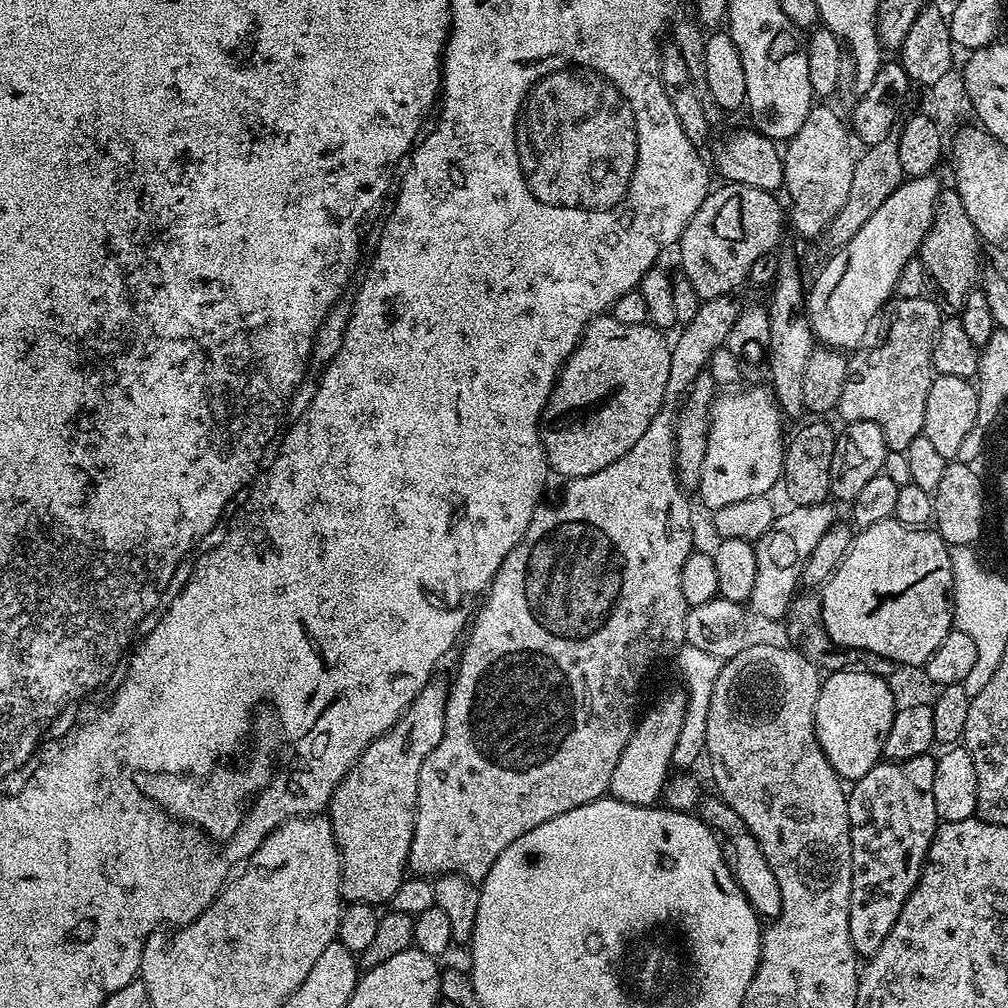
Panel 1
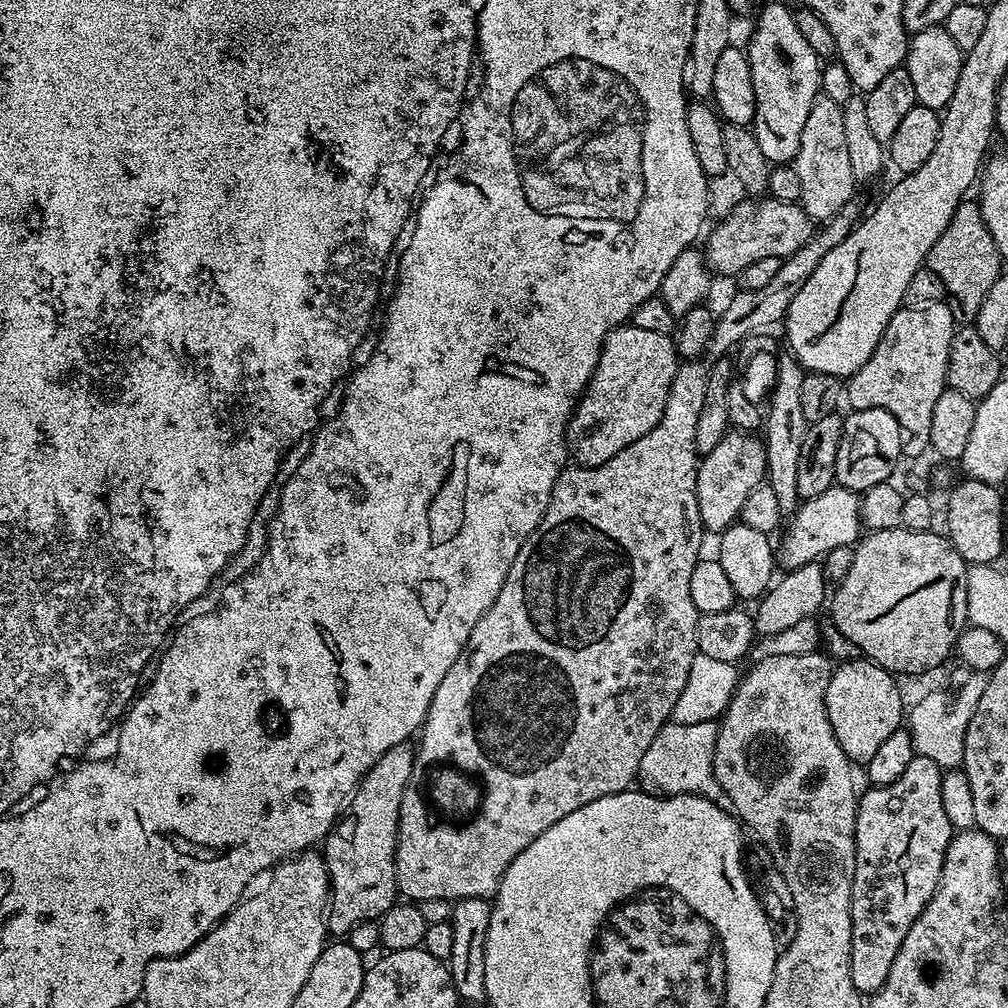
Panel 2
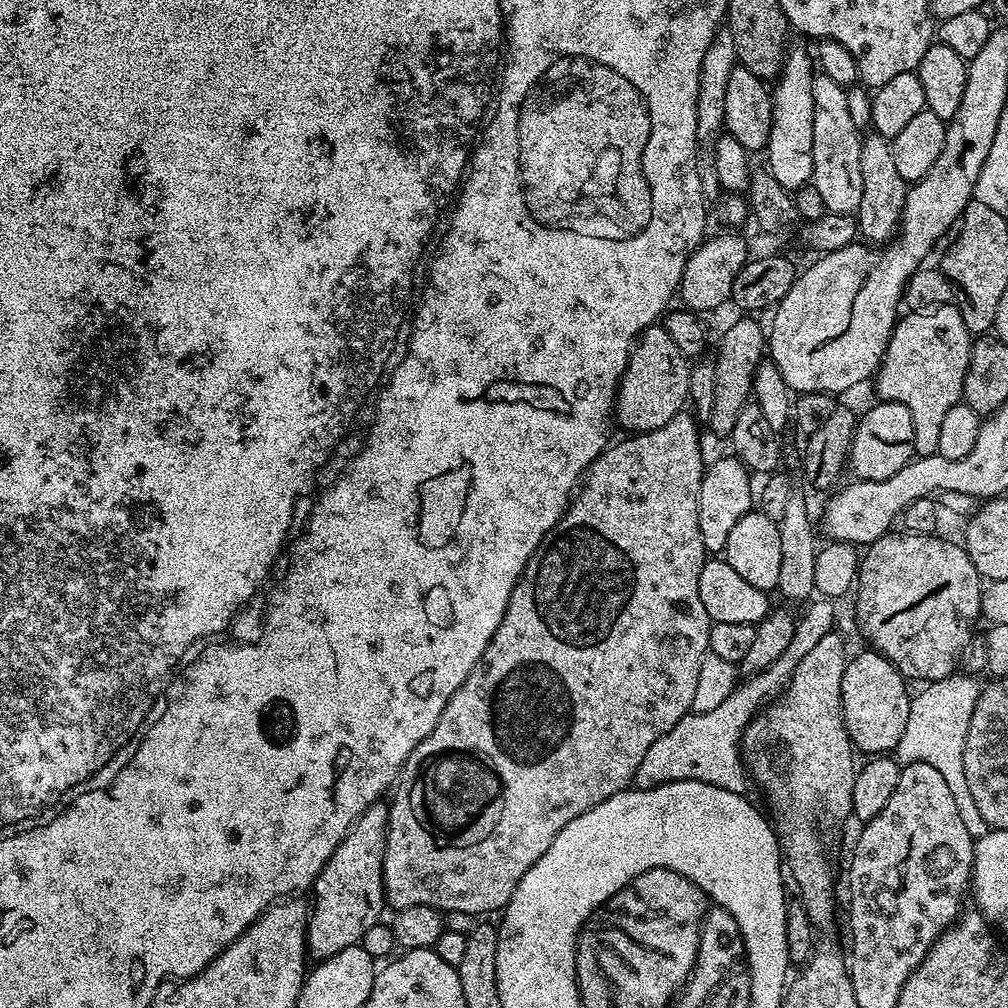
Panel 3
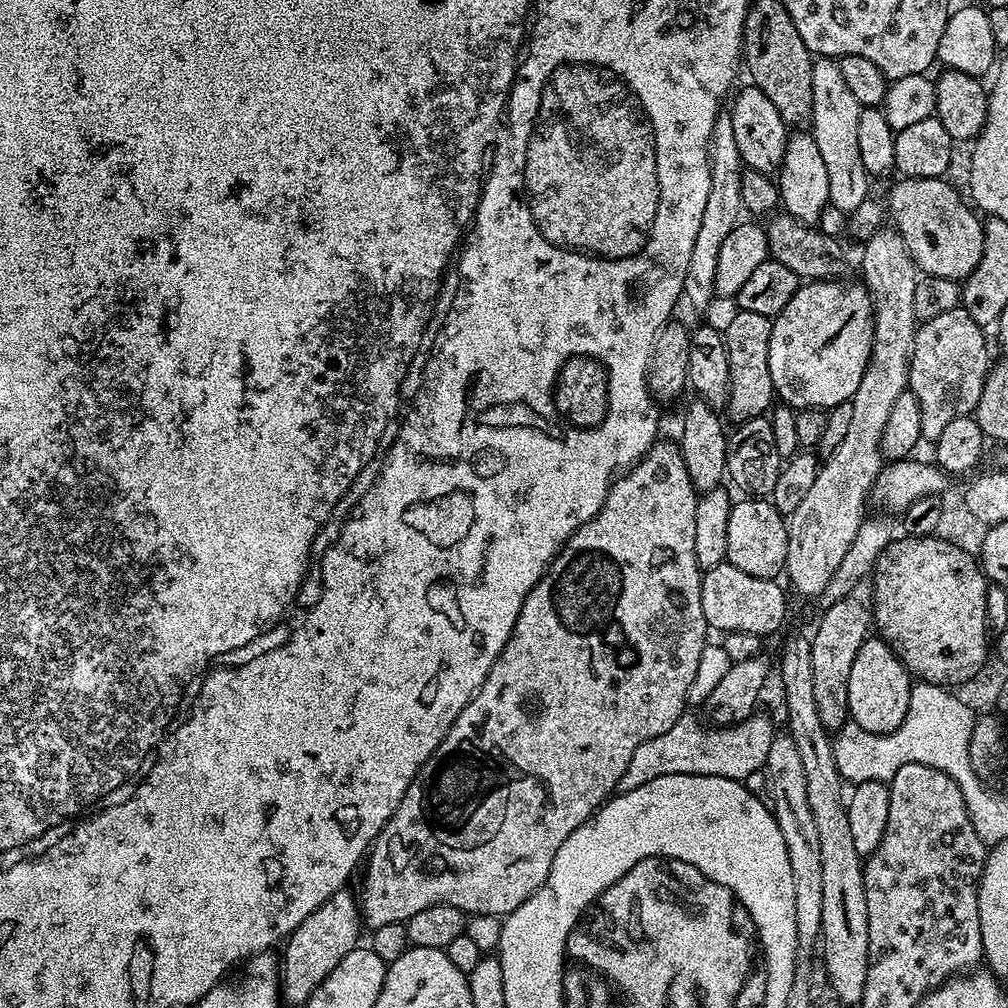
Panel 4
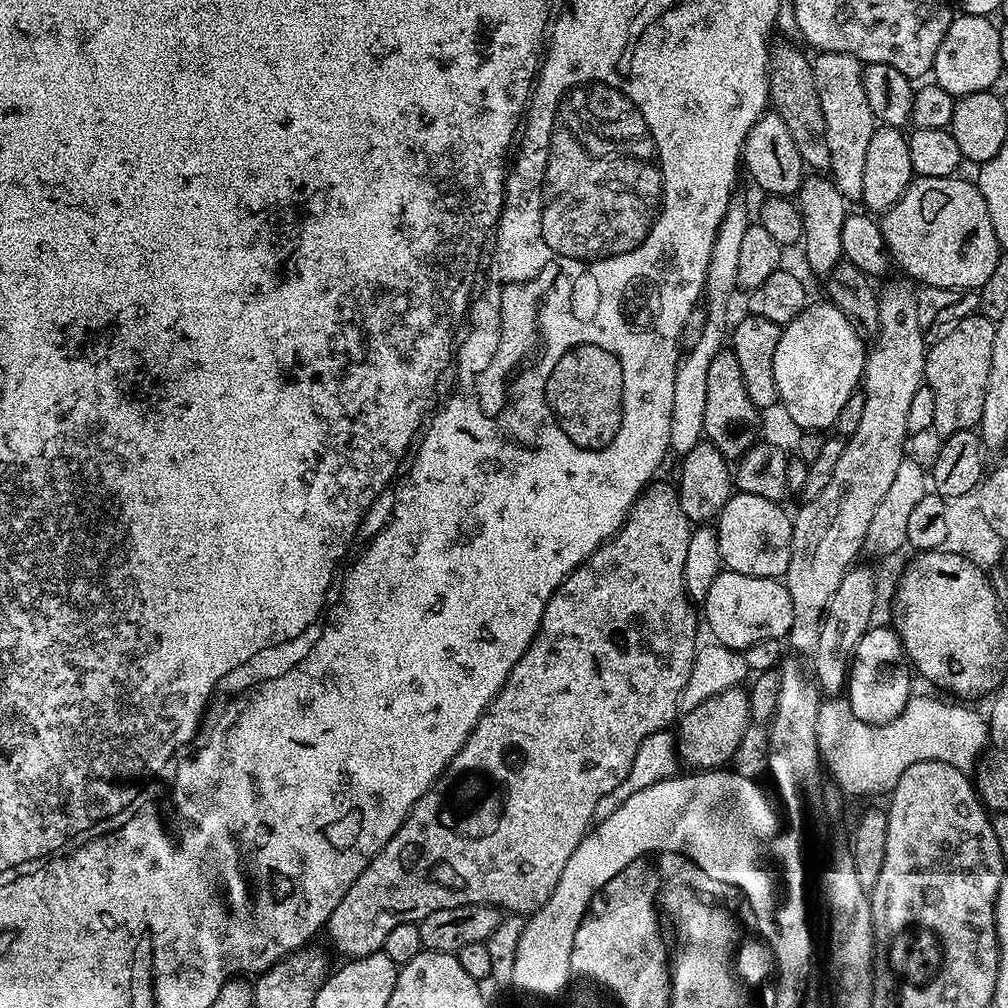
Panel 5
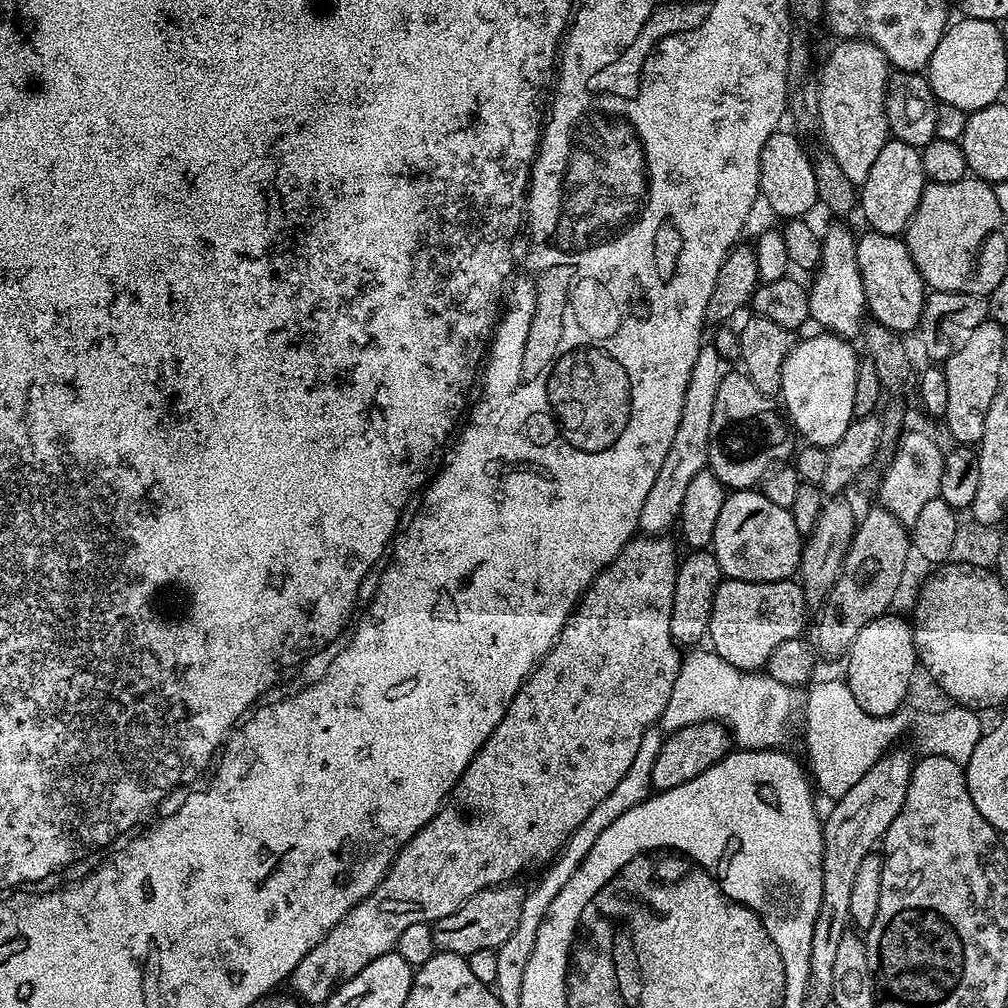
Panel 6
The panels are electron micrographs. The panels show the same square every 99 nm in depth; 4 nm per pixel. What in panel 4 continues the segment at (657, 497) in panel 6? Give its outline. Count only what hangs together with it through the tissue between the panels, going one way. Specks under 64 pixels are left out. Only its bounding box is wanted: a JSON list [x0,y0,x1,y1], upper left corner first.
[683,114,742,308]

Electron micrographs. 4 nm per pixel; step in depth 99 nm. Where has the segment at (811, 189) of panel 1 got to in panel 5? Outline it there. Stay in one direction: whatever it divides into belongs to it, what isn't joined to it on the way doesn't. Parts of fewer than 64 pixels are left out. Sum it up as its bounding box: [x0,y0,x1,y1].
[812,52,878,201]

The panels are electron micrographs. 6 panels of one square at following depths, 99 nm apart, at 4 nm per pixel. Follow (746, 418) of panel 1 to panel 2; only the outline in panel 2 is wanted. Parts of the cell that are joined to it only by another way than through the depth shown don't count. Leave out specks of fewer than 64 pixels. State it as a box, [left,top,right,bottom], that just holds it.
[696,430,767,534]

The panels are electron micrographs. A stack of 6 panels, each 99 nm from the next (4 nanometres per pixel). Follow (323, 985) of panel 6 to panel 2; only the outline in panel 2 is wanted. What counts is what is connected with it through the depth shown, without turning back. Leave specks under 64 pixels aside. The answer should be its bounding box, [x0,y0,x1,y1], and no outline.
[396,358,709,902]

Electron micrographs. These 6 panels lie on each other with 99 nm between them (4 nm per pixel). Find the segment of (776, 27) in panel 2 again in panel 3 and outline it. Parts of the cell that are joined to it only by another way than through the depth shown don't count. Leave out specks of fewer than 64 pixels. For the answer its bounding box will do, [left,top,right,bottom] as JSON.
[766,48,814,190]

